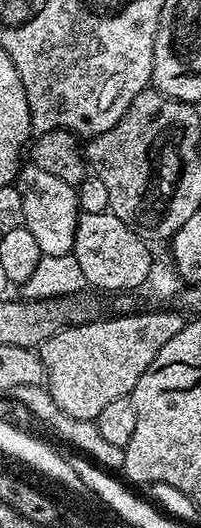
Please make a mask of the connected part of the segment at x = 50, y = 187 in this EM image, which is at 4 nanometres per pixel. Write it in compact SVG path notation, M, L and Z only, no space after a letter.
M33 165L23 166L16 176L16 186L24 204L24 221L28 233L36 237L43 255L71 254L76 241L76 225L80 208L75 184L52 177L45 169Z

